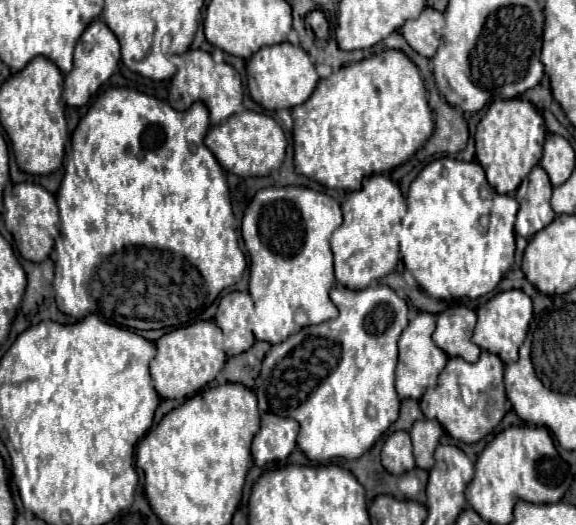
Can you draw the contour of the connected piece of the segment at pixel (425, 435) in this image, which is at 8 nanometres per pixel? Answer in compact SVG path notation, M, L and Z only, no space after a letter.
M419 419L413 423L409 435L413 441L413 455L417 467L429 471L433 467L433 453L439 443L443 427L437 419Z

